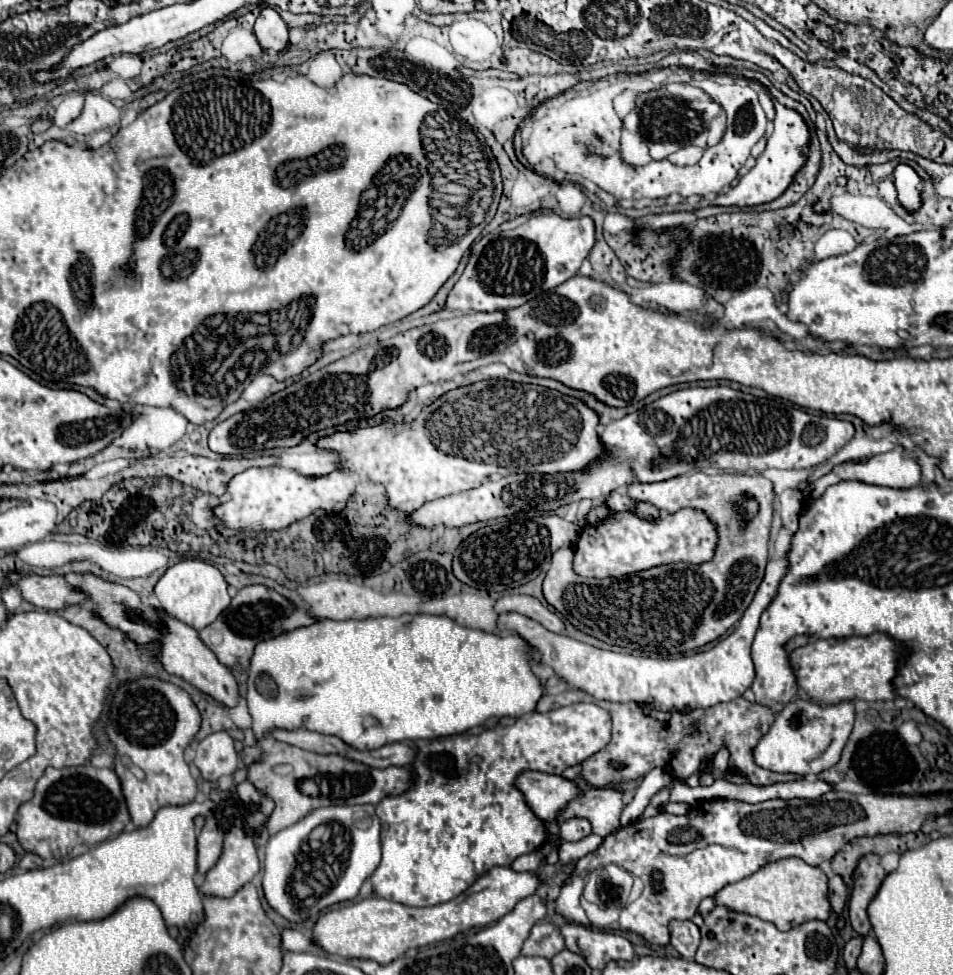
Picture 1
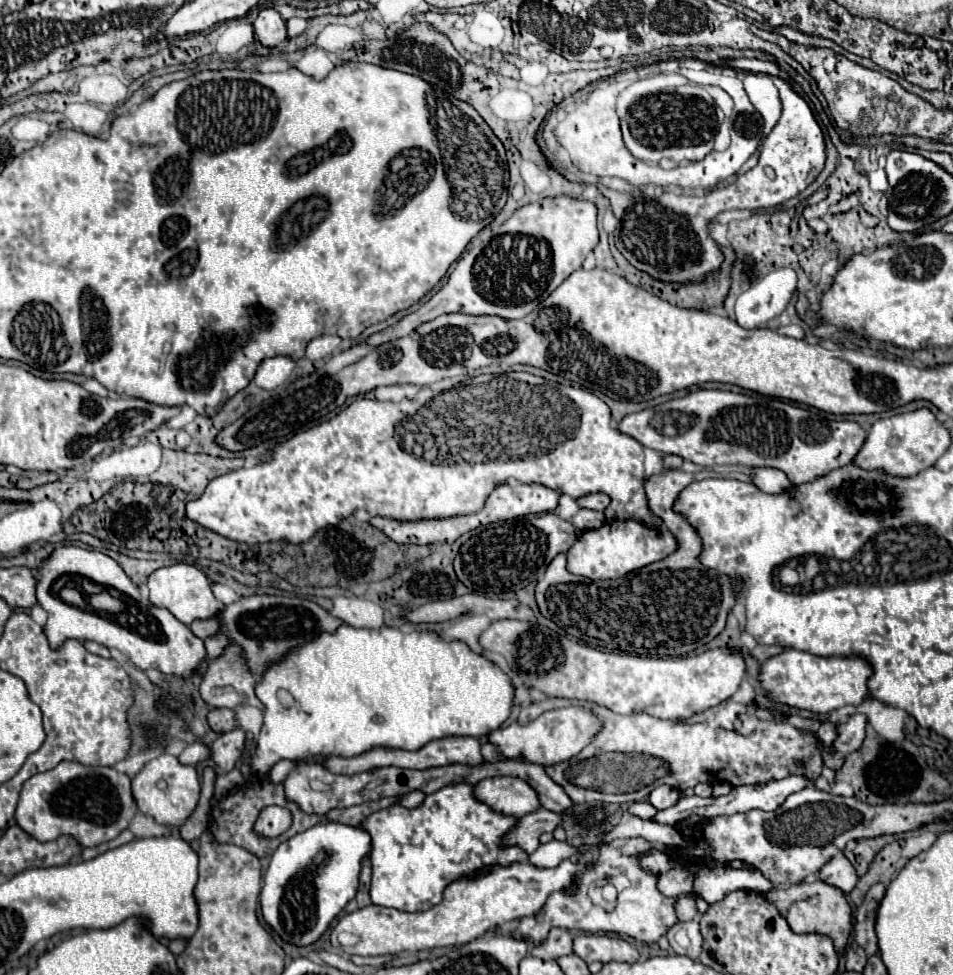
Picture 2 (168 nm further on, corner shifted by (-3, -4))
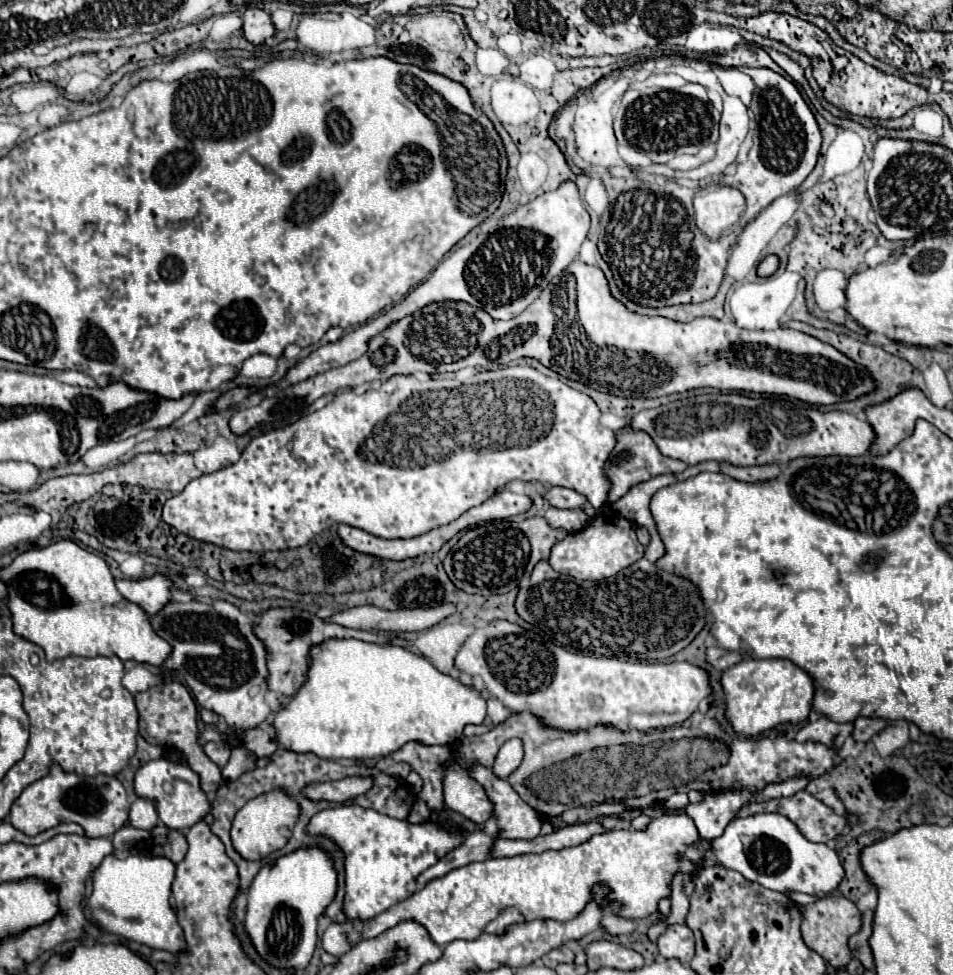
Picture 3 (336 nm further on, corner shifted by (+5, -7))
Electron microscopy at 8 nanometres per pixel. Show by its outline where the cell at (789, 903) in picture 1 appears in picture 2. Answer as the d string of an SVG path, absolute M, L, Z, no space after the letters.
M817 879L813 883L773 887L773 889L765 891L763 897L777 907L777 911L785 917L785 921L789 923L793 933L823 933L833 939L837 951L845 949L849 931L851 931L851 907L847 903L847 897L839 889Z

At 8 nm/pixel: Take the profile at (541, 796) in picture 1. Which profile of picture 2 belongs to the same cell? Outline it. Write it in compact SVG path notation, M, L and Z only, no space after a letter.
M491 777L475 785L477 799L493 805L499 813L509 813L513 817L529 815L541 809L537 791L519 777Z

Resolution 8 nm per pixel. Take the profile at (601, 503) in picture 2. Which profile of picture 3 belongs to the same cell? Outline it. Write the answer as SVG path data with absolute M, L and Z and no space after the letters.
M545 486L543 498L555 508L583 508L587 504L585 496L581 496L575 490L561 488L561 486Z

